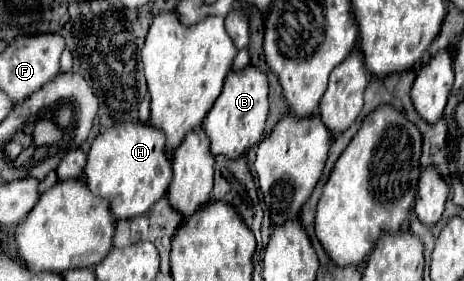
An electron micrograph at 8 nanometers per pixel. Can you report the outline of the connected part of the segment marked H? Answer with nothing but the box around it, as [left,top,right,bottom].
[84,122,172,218]

